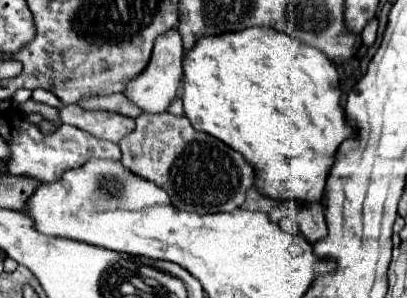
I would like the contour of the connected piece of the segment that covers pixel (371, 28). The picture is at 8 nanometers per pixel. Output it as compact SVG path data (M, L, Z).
M371 19L371 21L367 23L367 27L363 29L363 33L361 33L363 45L365 45L365 47L371 47L371 45L375 43L375 35L377 35L377 19Z

